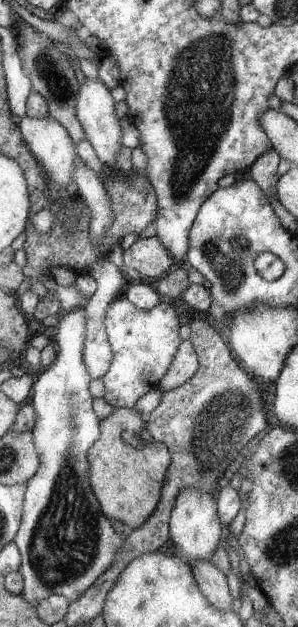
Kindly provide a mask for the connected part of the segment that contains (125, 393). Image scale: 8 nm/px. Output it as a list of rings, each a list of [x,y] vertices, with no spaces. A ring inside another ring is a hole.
[[[126,298],[114,300],[106,308],[104,326],[108,332],[108,342],[112,346],[112,364],[110,370],[100,378],[106,394],[104,400],[114,408],[132,410],[138,398],[158,388],[158,380],[166,374],[172,358],[180,346],[178,338],[178,316],[168,302],[156,304],[152,310],[140,310],[132,306]]]

